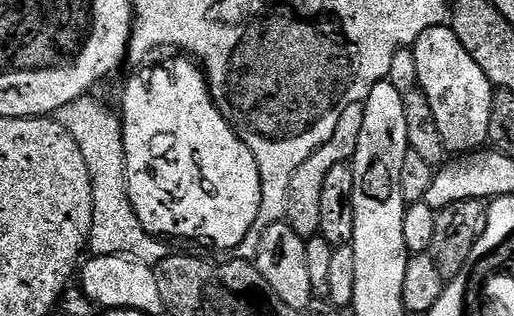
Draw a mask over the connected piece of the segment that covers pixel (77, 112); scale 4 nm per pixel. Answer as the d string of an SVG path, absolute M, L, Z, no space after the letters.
M95 97L78 99L57 112L57 122L68 131L73 141L77 141L77 149L81 149L81 157L91 174L95 212L91 222L90 254L125 255L138 263L154 265L167 258L169 248L163 244L166 242L144 229L127 198L127 162L120 116L91 98Z

